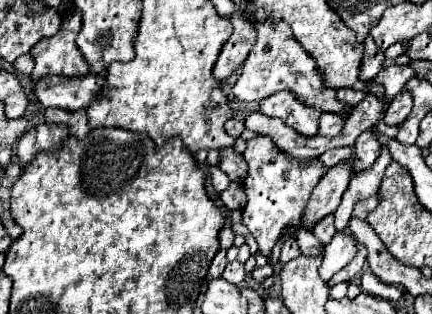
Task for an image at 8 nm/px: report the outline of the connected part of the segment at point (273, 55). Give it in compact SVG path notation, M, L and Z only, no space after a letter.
M255 22L255 28L257 42L243 64L241 80L237 80L237 84L233 86L235 98L245 102L259 102L273 96L275 92L287 90L293 92L305 106L317 108L321 112L335 112L345 118L351 114L351 110L347 110L347 106L343 106L335 98L335 90L323 86L319 70L315 70L315 60L307 56L307 52L299 46L299 42L295 42L295 38L291 38L291 30L287 30L283 22Z

